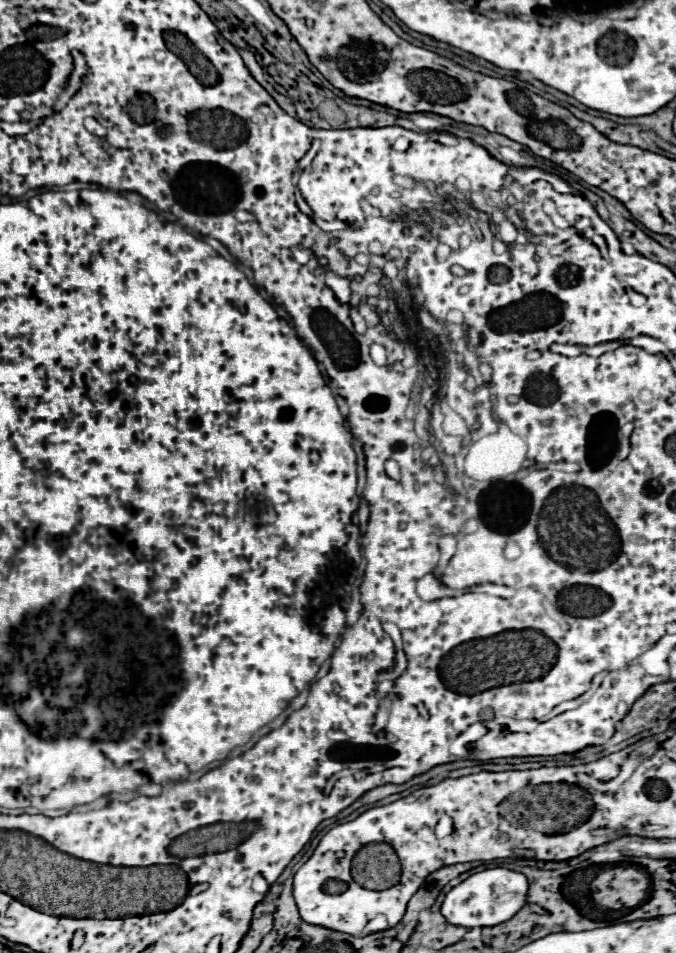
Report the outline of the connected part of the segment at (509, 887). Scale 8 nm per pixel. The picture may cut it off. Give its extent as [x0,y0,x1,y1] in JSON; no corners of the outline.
[442,868,528,928]

